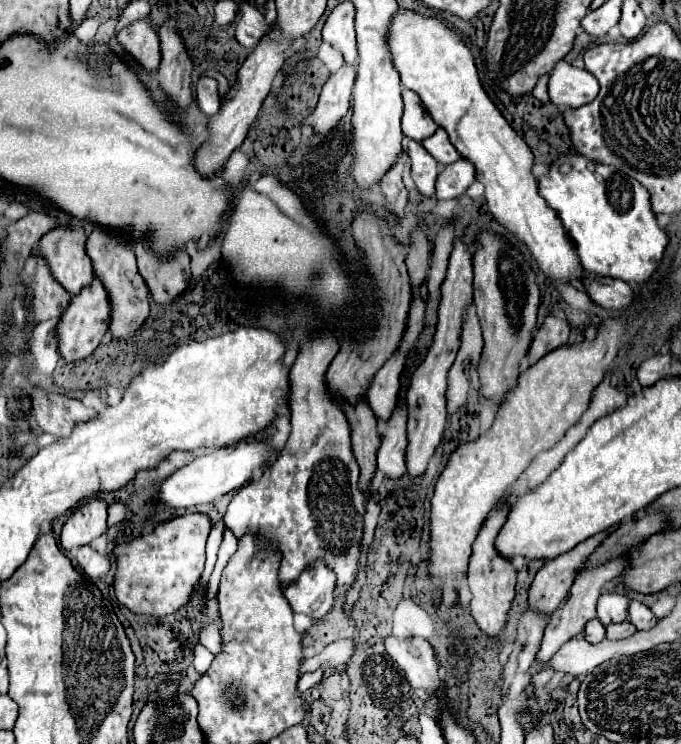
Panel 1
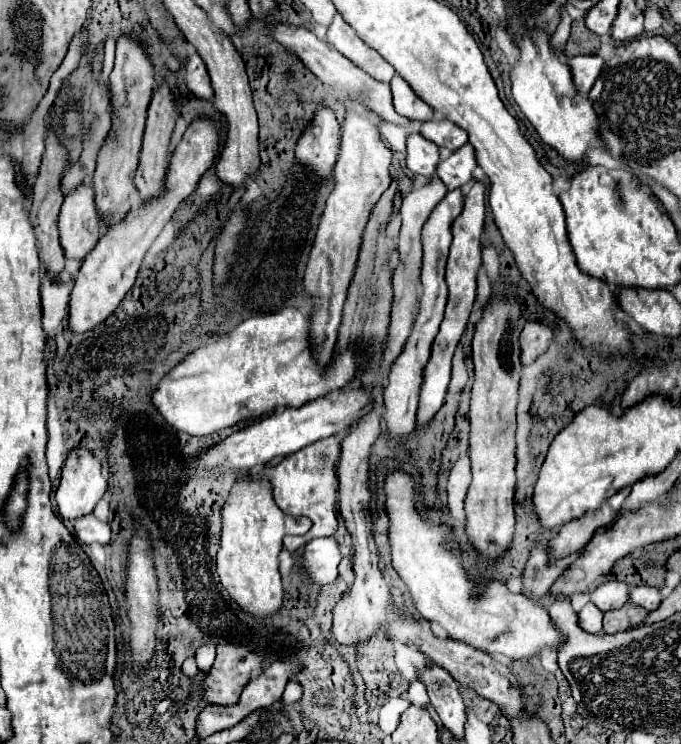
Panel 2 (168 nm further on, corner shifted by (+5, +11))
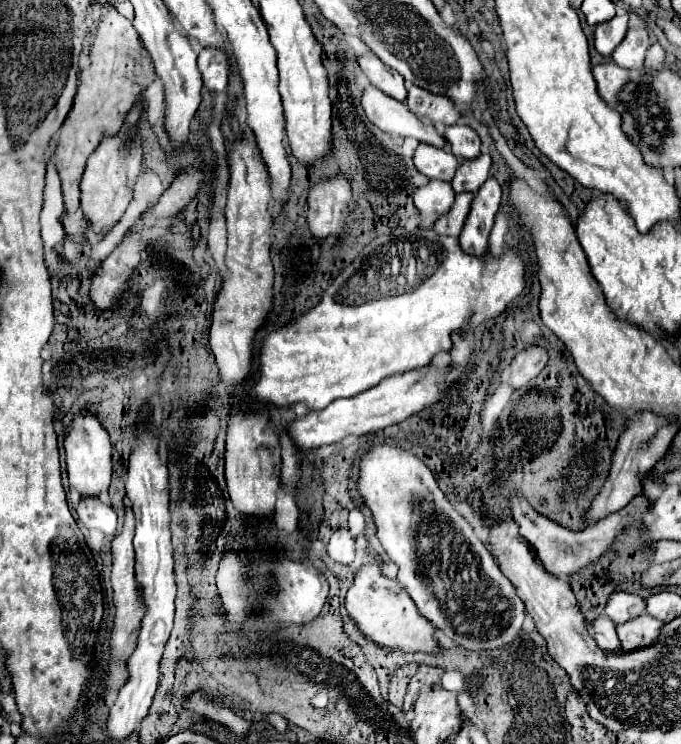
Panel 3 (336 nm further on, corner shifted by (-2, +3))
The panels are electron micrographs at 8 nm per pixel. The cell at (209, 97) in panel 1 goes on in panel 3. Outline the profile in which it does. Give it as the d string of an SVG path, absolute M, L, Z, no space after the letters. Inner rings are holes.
M203 49L197 59L203 85L211 91L225 91L227 81L231 75L231 65L229 65L229 55L221 49Z

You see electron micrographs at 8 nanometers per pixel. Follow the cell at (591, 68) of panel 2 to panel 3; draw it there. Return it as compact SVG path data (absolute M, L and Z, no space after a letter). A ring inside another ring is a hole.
M605 63L605 65L597 65L593 69L593 77L597 81L597 89L599 95L609 103L615 105L617 95L621 93L623 85L627 85L627 81L631 81L631 71L615 65L615 63Z

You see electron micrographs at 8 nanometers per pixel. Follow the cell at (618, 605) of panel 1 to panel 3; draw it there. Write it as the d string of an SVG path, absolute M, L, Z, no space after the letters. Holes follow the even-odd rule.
M625 591L613 593L607 601L607 607L605 607L605 615L617 625L639 617L643 611L645 611L645 601L637 595L625 593Z

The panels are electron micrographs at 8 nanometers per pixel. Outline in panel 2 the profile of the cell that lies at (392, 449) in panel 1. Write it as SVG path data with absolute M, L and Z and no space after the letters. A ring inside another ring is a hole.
M460 189L448 191L446 197L436 205L432 215L428 217L424 229L422 229L422 245L424 245L424 265L422 265L422 295L418 301L418 313L416 321L412 327L412 333L404 345L402 355L394 361L392 371L388 375L388 385L384 387L384 423L386 423L386 435L388 439L402 439L408 437L414 431L414 417L418 409L418 389L422 383L422 369L430 357L430 347L432 341L438 333L444 307L446 307L446 281L444 281L444 267L446 267L446 257L448 257L448 247L452 241L452 223L460 215L464 205Z

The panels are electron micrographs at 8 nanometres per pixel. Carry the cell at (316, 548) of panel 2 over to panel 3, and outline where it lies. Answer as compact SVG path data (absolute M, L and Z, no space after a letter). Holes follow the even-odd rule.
M341 527L333 533L331 541L329 541L329 555L337 561L337 563L345 563L351 565L355 561L355 549L357 549L357 541L351 535L349 529Z

